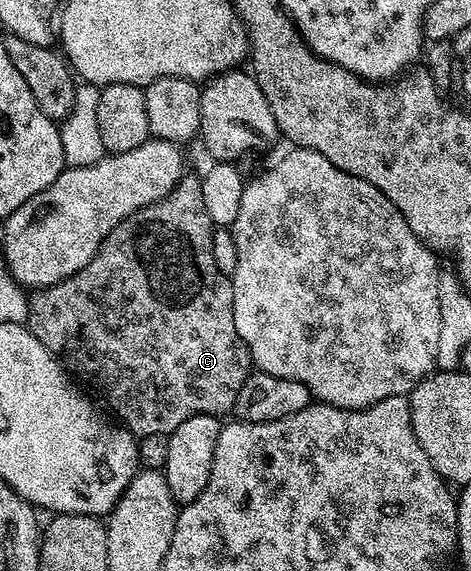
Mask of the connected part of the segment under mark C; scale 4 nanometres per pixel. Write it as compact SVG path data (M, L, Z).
M186 173L170 194L163 196L155 204L137 210L127 220L123 220L103 240L99 252L75 276L67 276L54 286L45 286L42 290L32 291L29 299L28 328L33 335L57 357L70 375L76 376L86 387L94 386L105 397L105 402L118 414L126 430L130 430L138 439L156 433L169 435L183 420L200 414L228 415L235 404L235 396L239 396L239 388L249 379L251 359L247 344L239 336L235 328L235 312L233 311L233 283L230 275L219 272L215 264L215 256L211 252L211 240L214 232L211 216L207 216L207 208L203 208L203 188L201 178Z

